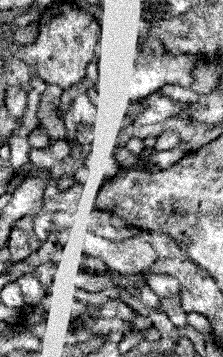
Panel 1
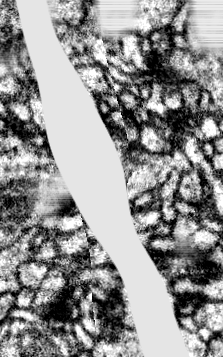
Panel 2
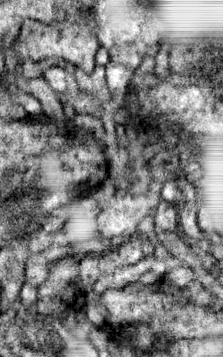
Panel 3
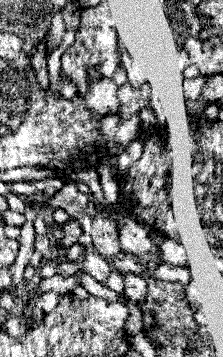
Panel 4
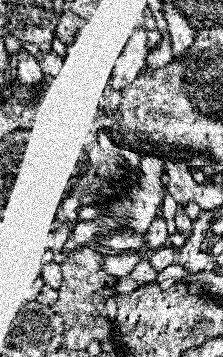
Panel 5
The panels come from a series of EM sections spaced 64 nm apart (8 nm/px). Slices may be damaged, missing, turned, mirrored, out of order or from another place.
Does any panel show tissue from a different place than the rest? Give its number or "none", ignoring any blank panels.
none

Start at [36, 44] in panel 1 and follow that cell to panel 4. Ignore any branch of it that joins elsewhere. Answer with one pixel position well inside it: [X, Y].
[93, 46]

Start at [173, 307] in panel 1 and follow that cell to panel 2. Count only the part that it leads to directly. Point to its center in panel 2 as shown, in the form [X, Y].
[24, 300]

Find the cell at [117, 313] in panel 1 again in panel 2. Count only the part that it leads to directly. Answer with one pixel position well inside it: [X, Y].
[99, 254]

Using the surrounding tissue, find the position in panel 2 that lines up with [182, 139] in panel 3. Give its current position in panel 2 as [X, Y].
[203, 105]

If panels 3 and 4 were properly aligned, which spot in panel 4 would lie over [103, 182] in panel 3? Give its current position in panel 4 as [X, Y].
[123, 208]

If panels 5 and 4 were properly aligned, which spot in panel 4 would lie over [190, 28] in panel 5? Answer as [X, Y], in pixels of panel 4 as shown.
[35, 39]

